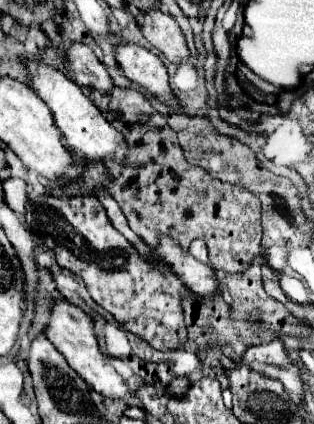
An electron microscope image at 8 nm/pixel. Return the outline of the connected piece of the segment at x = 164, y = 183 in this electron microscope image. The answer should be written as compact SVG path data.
M116 87L116 95L112 95L112 107L108 113L104 113L108 121L118 119L126 125L124 137L128 139L132 147L132 155L128 155L128 167L118 167L118 163L106 163L114 177L114 185L110 187L110 195L118 201L120 209L124 211L132 231L136 231L146 243L158 245L162 235L168 235L176 239L176 243L182 247L182 251L188 251L188 245L194 239L204 239L212 264L224 263L225 266L212 266L215 270L223 270L226 273L242 272L252 265L254 257L260 255L262 247L262 205L260 201L248 193L244 187L236 187L230 183L224 183L220 179L214 179L208 171L202 167L190 165L184 157L184 151L178 143L176 131L168 127L166 119L140 95L136 89L120 89Z

